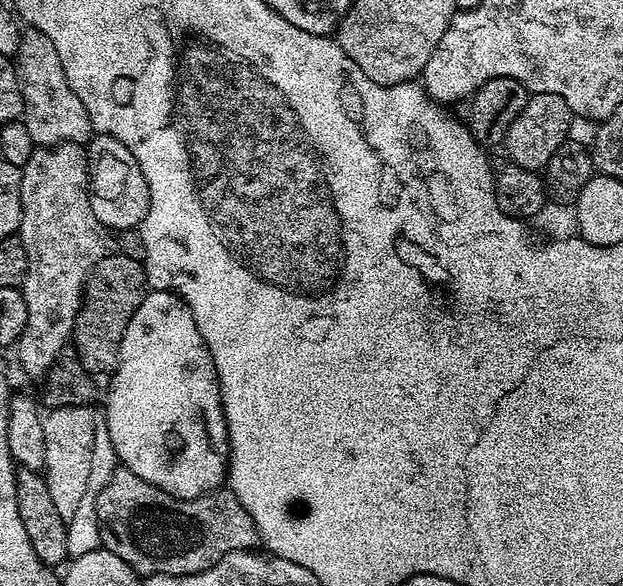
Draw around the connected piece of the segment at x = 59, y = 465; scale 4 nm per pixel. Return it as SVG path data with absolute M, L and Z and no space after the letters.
M72 406L53 408L44 418L43 432L46 433L46 461L44 476L50 497L57 506L58 514L68 522L74 517L82 496L86 493L87 478L90 477L91 454L97 418L92 407Z

